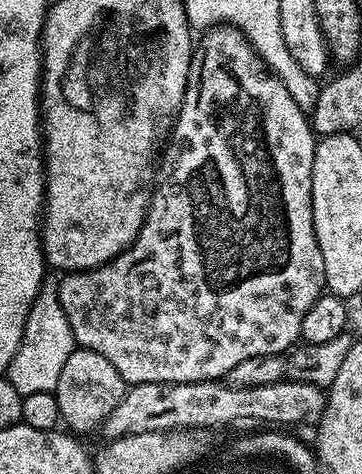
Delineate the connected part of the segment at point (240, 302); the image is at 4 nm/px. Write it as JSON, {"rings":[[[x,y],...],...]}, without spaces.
{"rings":[[[218,26],[208,29],[202,36],[205,37],[202,40],[200,37],[193,50],[183,106],[159,157],[149,209],[135,242],[102,268],[93,268],[89,272],[70,272],[62,275],[57,284],[59,302],[63,306],[63,314],[67,314],[67,322],[71,322],[74,341],[80,347],[107,358],[129,386],[141,383],[220,381],[228,377],[229,372],[239,366],[239,362],[247,362],[247,358],[282,355],[298,343],[303,318],[325,288],[323,254],[320,253],[314,230],[313,172],[317,136],[311,127],[310,117],[297,105],[295,98],[291,98],[281,79],[274,76],[266,64],[261,63],[261,57],[239,29]]]}

